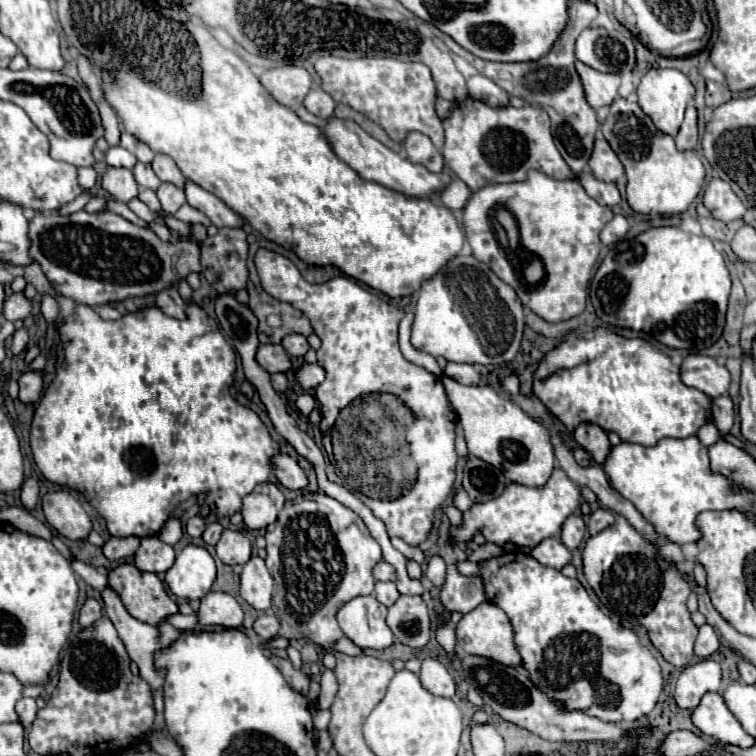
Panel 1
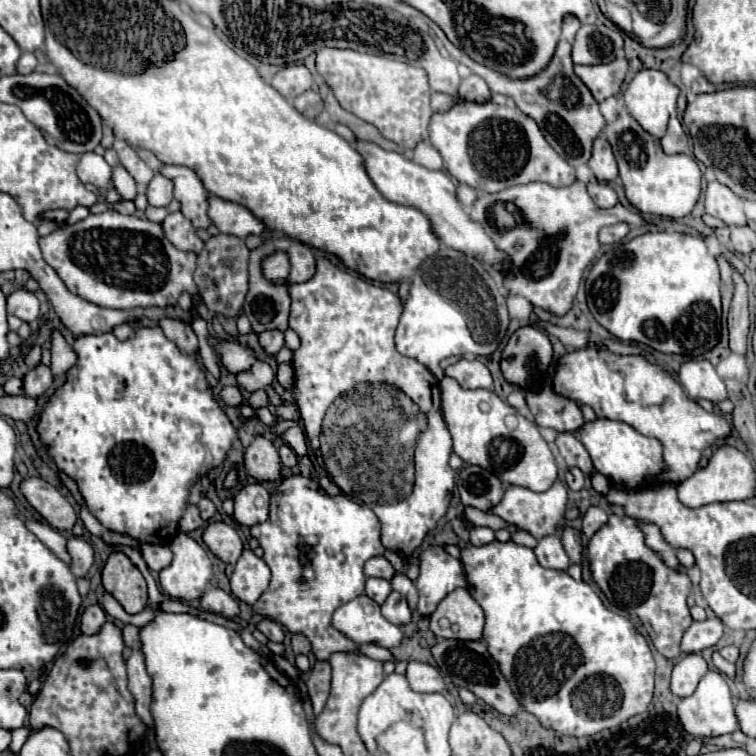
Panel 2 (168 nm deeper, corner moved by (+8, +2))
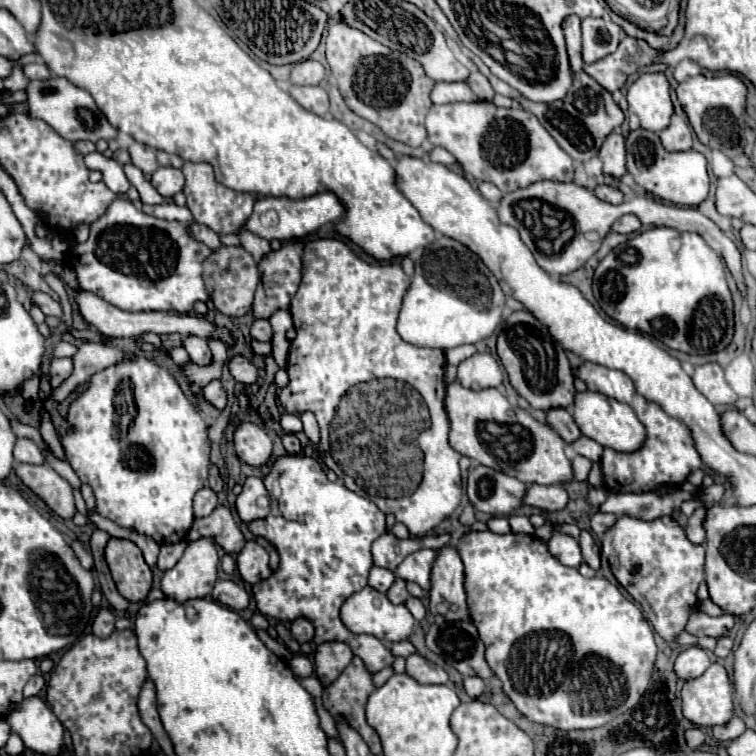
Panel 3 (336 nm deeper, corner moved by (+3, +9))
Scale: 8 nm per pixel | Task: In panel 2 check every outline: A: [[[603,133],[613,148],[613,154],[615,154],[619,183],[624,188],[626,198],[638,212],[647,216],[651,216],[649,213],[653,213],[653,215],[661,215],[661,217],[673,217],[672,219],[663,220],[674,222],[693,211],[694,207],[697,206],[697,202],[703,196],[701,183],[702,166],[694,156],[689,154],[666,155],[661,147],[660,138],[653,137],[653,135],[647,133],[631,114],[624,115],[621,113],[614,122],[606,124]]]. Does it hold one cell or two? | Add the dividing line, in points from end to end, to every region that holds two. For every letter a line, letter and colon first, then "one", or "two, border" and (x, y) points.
A: one

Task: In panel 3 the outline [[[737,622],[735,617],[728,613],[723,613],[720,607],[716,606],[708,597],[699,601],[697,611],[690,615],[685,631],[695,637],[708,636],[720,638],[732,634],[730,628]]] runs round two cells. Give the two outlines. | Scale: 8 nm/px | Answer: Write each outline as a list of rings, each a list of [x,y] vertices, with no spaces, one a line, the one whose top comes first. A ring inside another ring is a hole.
[[[709,597],[705,600],[699,601],[697,611],[704,612],[704,614],[708,614],[708,616],[712,617],[720,616],[723,614],[723,610],[716,606],[716,604],[714,604],[714,602],[712,602]]]
[[[695,611],[690,615],[685,631],[698,638],[711,636],[711,638],[717,639],[732,634],[733,631],[730,631],[730,628],[734,626],[734,622],[737,622],[737,619],[728,613],[712,617],[704,612]]]

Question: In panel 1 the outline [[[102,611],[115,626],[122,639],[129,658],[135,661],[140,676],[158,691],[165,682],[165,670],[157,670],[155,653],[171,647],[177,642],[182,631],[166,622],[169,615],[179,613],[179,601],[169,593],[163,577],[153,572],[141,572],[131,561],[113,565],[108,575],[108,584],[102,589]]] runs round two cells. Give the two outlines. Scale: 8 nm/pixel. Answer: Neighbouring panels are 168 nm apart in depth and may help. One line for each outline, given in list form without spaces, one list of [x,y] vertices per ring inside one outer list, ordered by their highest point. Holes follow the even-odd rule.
[[[131,561],[113,565],[108,575],[108,584],[119,594],[129,614],[143,623],[156,626],[166,622],[169,615],[179,613],[179,601],[169,593],[163,577],[153,572],[141,572]]]
[[[106,584],[100,593],[103,601],[102,611],[115,626],[117,634],[119,634],[120,639],[122,639],[123,644],[125,644],[129,658],[131,658],[132,661],[135,661],[135,663],[137,663],[136,665],[139,666],[138,669],[140,671],[141,678],[149,683],[154,692],[158,691],[162,688],[163,682],[165,682],[166,671],[157,670],[157,667],[155,667],[155,653],[171,647],[173,643],[177,642],[182,631],[173,627],[173,625],[168,622],[153,626],[148,625],[148,623],[143,623],[143,621],[139,621],[139,619],[135,619],[135,617],[132,617],[127,609],[125,609],[125,605],[123,605],[123,600],[121,600],[119,594],[116,593],[109,584]]]

